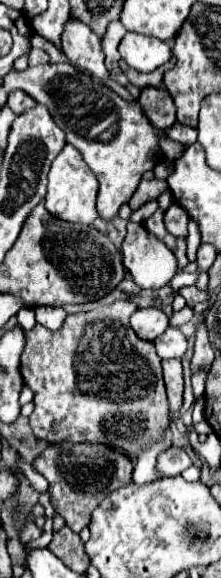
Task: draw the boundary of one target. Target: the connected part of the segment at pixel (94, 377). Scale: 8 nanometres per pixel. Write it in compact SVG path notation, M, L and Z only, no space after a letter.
M116 301L112 305L104 305L98 307L94 311L88 313L74 313L68 315L62 329L60 331L50 331L42 325L36 325L32 331L24 331L26 333L26 345L20 357L20 375L24 379L24 385L28 385L34 393L34 411L30 415L30 427L34 431L34 435L38 439L46 439L48 443L60 443L60 441L72 441L72 443L102 443L102 445L112 445L114 449L124 451L124 455L128 455L132 461L136 459L138 453L142 453L146 447L150 447L154 441L158 441L164 431L170 425L170 407L168 407L168 399L166 399L166 389L164 389L164 379L162 379L162 367L160 367L160 357L154 349L154 343L148 343L144 339L140 339L132 327L130 327L130 317L132 313L138 309L136 303L132 301Z

